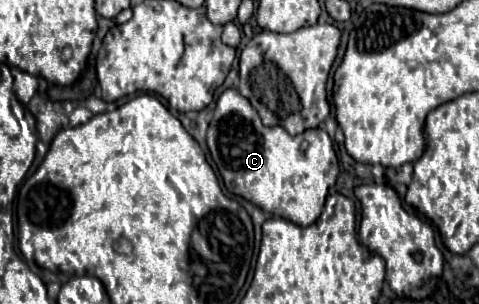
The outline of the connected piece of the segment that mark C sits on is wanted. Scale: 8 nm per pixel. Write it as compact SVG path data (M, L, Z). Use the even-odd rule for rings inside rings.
M234 88L224 90L216 102L208 128L208 150L232 194L298 226L310 226L320 216L329 188L338 178L338 158L324 130L290 136L280 126L266 128L250 102Z

